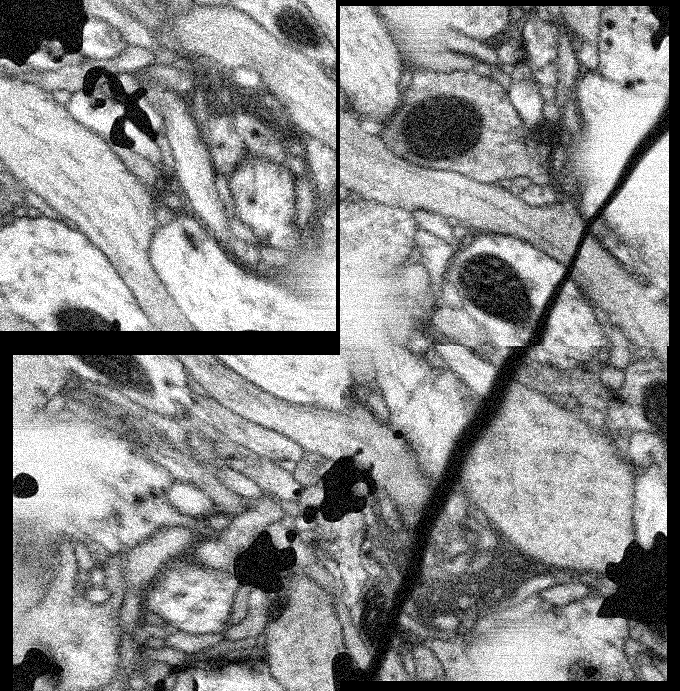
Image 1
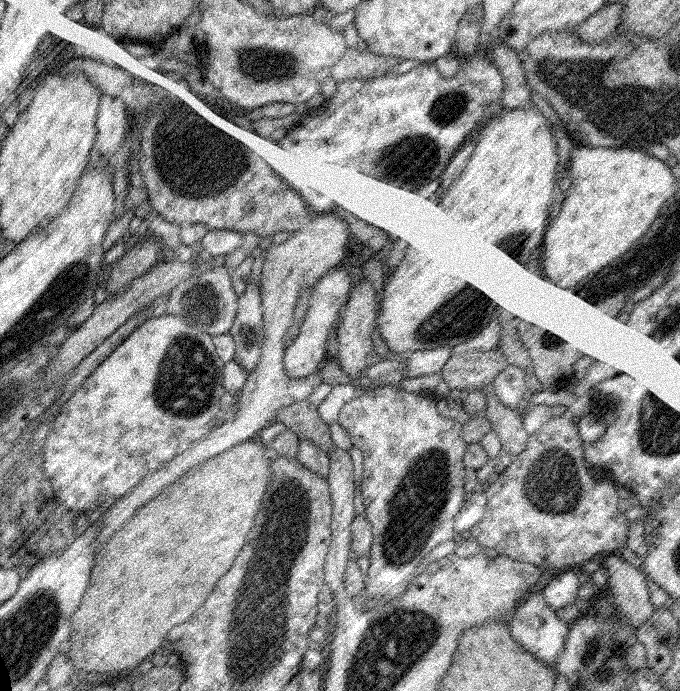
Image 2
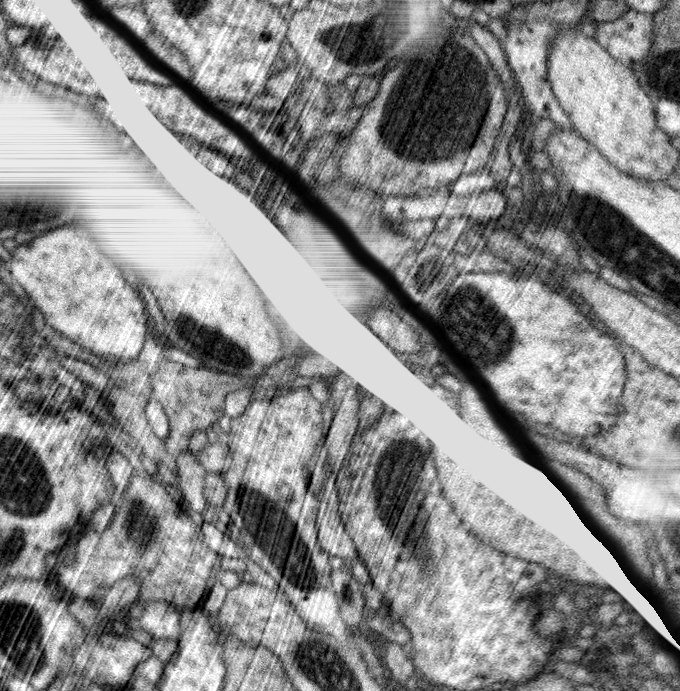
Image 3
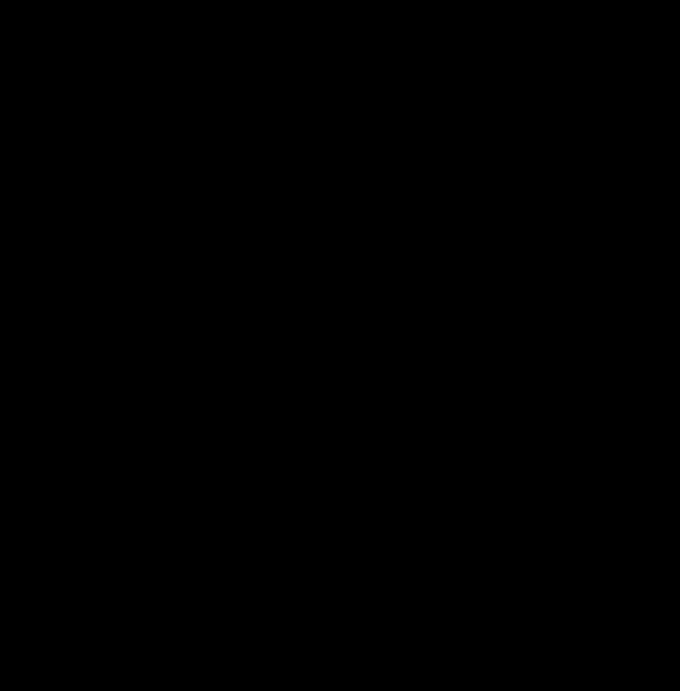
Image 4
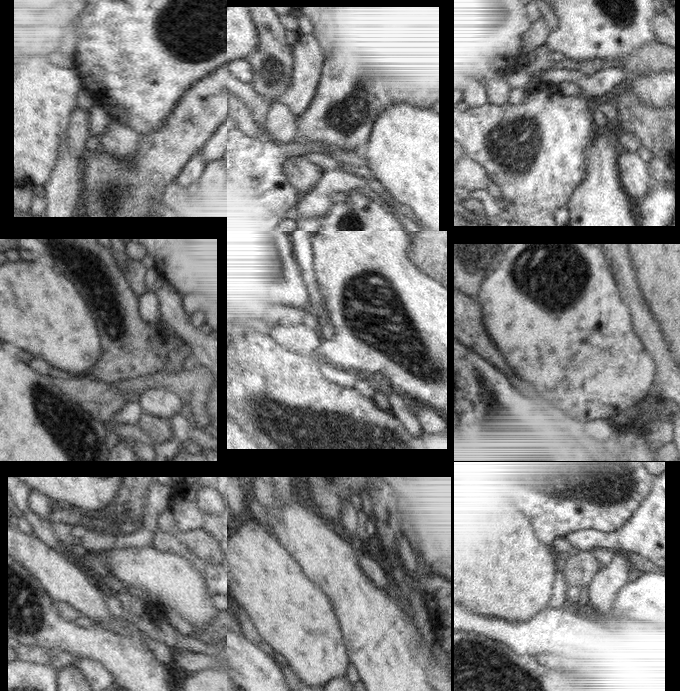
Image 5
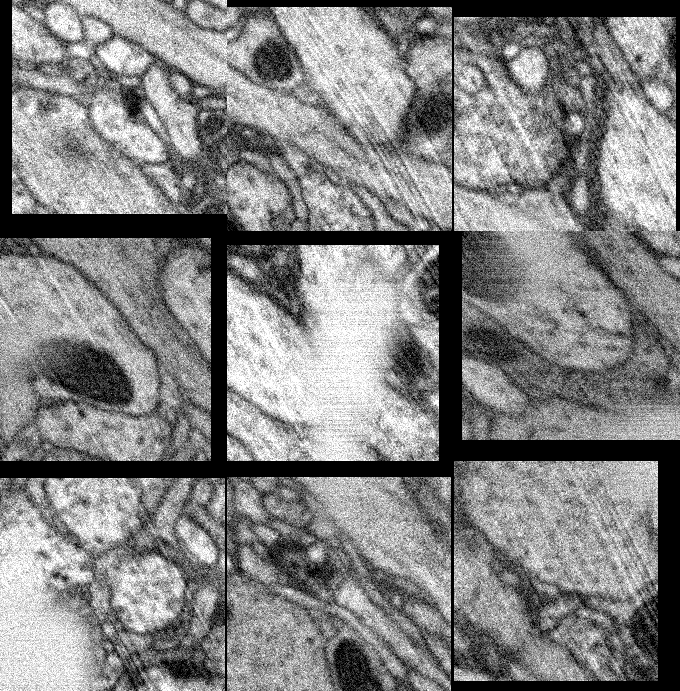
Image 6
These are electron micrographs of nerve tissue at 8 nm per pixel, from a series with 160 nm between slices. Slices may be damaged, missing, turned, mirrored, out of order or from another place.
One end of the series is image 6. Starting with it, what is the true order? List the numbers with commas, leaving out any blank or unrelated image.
6, 1, 3, 2, 5

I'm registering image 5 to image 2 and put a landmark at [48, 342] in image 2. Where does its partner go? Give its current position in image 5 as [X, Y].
[468, 411]

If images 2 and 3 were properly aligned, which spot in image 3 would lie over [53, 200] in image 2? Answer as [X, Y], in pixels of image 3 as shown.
[596, 130]

